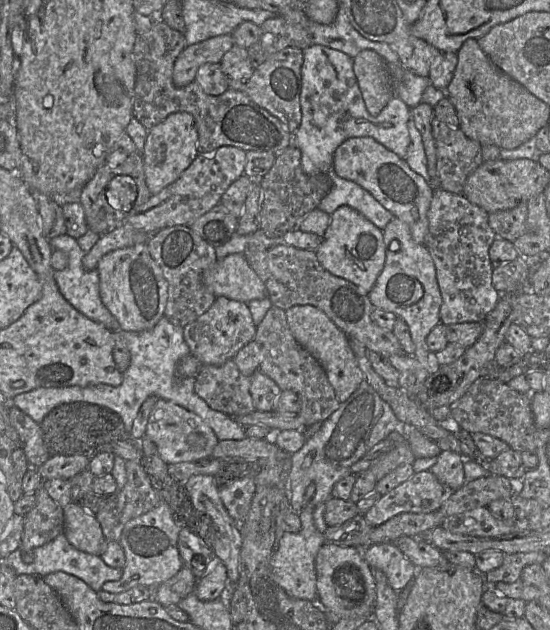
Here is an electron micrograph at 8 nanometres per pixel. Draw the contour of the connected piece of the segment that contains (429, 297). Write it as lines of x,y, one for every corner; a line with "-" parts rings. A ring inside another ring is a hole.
394,216
382,233
386,260
384,268
368,293
369,299
375,308
394,313
407,323
416,346
414,357
431,374
441,365
437,362
435,353
426,345
428,334
441,322
442,296
437,282
434,261
426,246
413,240
409,225
401,219
-
392,240
396,240
399,244
399,249
396,251
391,250

